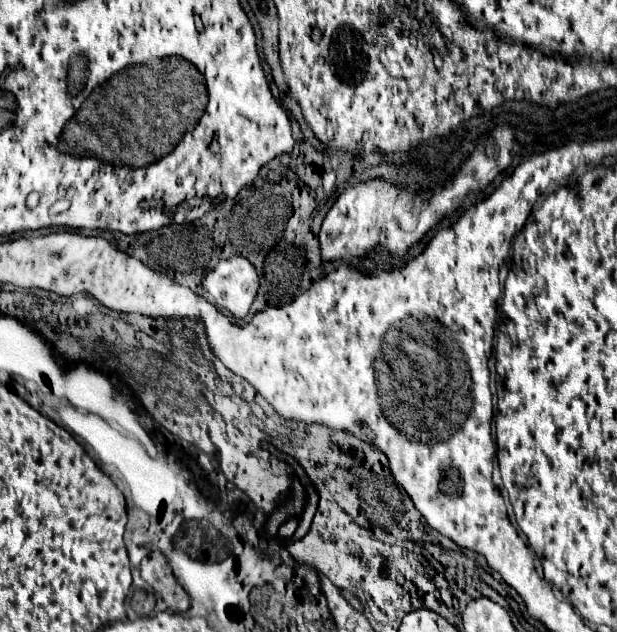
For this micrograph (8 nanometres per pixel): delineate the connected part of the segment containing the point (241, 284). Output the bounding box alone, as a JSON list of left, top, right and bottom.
[203,256,259,318]

